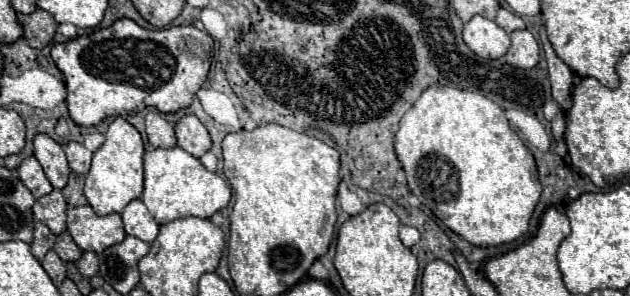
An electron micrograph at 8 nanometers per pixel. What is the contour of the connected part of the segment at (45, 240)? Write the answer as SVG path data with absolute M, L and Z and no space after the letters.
M36 223L36 227L34 227L34 241L32 241L32 255L36 257L36 259L44 259L44 255L52 249L52 245L54 245L54 241L56 241L56 235L44 225L44 223Z

